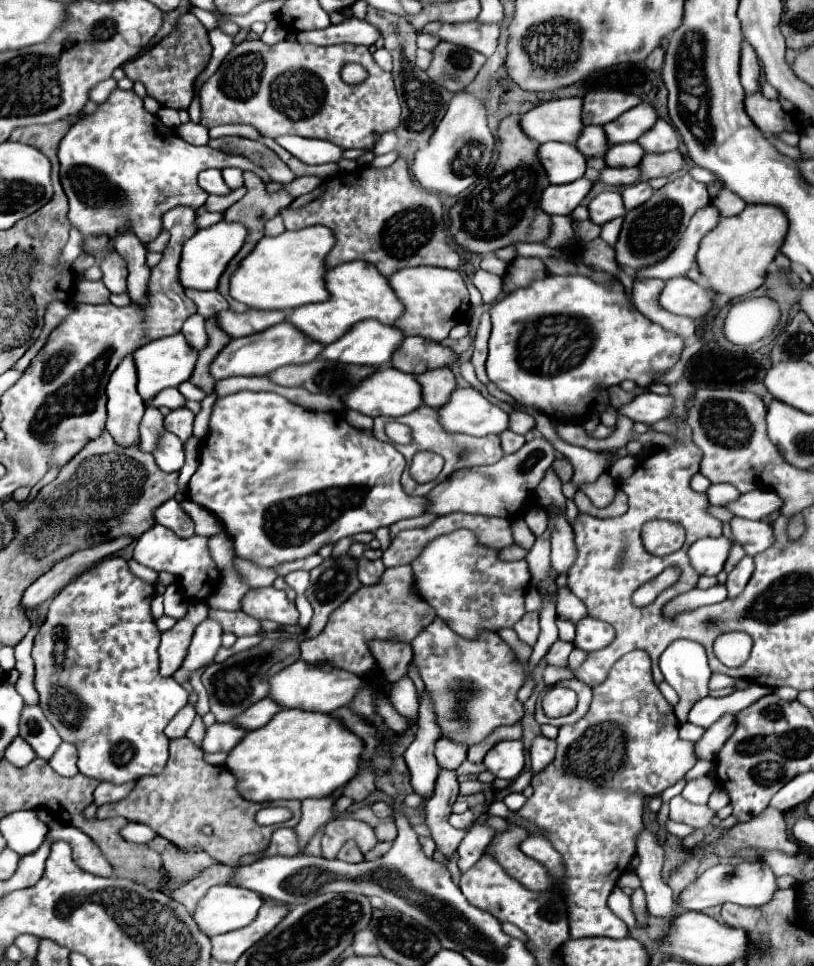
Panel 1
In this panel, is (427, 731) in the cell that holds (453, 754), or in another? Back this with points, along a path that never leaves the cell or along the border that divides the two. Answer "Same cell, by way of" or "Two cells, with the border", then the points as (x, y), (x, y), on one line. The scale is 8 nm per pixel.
Two cells, with the border (441, 737), (441, 739), (435, 744), (433, 752), (437, 764), (440, 766), (441, 770)

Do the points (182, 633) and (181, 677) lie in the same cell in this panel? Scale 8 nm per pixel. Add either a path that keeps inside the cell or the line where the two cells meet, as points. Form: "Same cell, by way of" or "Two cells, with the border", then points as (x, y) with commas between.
Two cells, with the border (172, 676), (184, 662), (196, 627), (199, 627), (200, 623), (207, 618)

